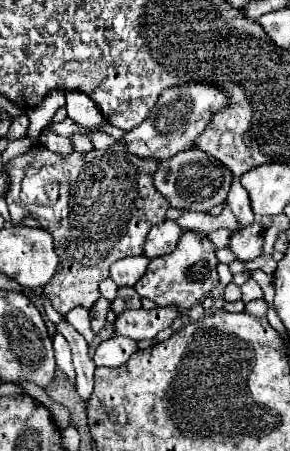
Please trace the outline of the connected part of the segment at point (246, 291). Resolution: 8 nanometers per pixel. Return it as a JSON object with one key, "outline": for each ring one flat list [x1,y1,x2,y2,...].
{"outline":[[247,277,247,281,241,285,241,291,243,291,243,303,263,297,263,291,261,291,261,287,257,285,257,281,253,277]]}

